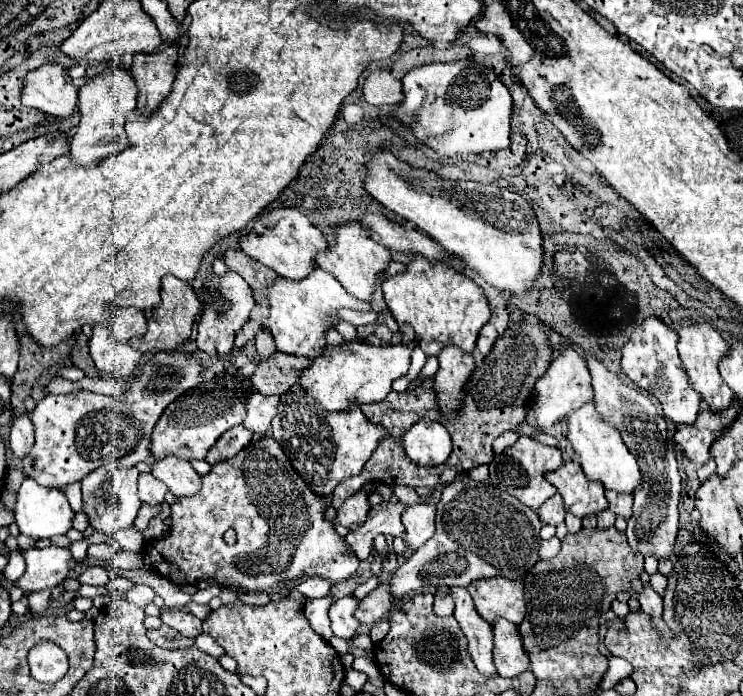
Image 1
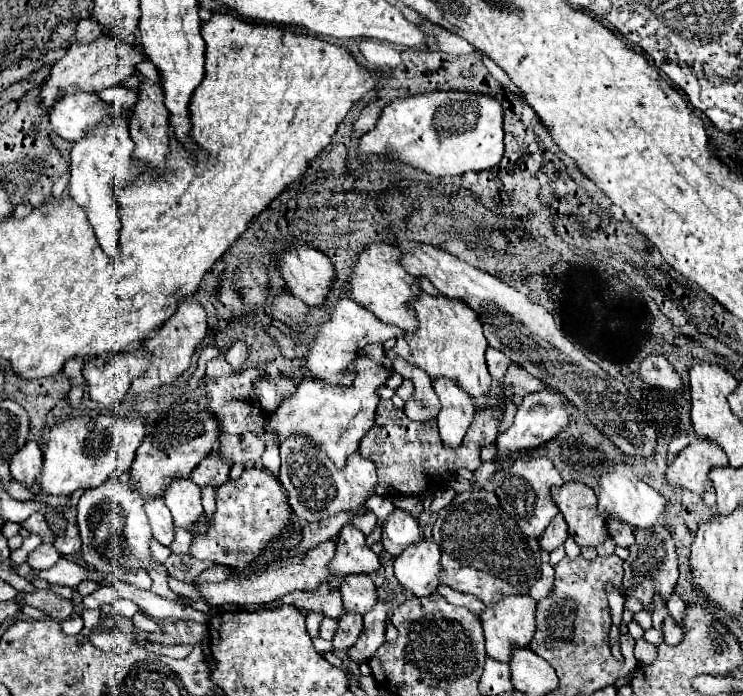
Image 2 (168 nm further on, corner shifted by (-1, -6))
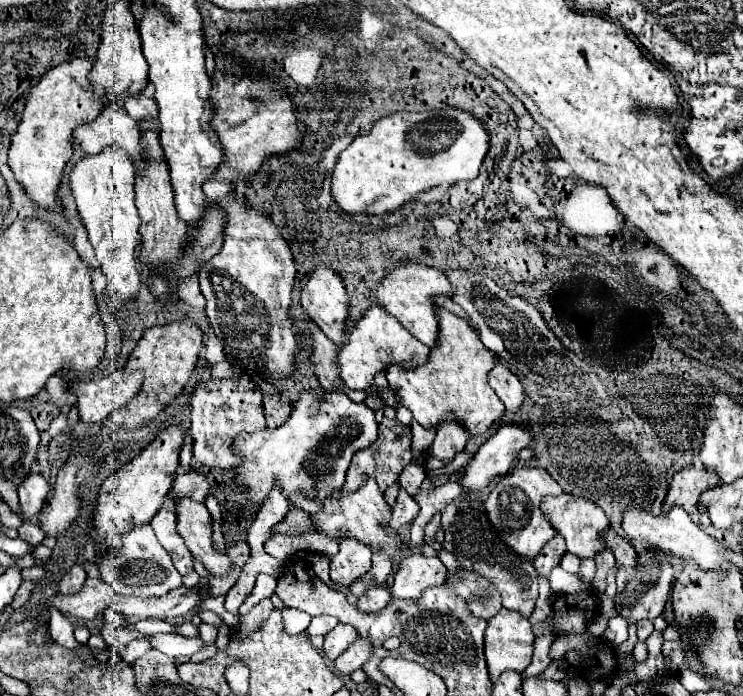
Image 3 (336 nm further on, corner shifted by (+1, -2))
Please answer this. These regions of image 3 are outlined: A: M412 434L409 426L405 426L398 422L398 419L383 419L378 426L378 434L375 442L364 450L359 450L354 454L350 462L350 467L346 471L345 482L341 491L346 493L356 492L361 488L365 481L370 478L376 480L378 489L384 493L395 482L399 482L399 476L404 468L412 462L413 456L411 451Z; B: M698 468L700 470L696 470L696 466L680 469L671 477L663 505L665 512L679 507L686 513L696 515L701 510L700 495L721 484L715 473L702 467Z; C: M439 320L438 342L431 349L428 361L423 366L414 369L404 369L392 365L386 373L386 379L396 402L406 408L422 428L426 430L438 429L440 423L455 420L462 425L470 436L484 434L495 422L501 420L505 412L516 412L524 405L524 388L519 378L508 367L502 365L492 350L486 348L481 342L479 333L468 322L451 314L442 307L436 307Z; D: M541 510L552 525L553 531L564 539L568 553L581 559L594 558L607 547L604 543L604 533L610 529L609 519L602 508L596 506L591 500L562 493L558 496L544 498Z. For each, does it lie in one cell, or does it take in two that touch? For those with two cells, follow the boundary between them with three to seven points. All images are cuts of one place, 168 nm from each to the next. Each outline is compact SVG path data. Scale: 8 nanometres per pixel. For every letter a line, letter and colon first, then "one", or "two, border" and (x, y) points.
A: one
B: one
C: two, border (496, 358), (487, 374), (487, 381), (502, 402), (505, 411)
D: one

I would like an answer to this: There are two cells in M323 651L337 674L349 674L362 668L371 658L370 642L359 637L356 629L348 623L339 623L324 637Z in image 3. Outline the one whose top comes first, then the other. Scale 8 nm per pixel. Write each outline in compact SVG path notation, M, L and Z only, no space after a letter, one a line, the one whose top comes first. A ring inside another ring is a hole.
M339 623L329 634L324 637L324 645L320 651L323 651L327 660L335 662L348 647L359 638L356 629L348 623Z
M356 638L348 650L342 653L338 659L332 663L332 668L337 674L349 674L362 668L362 665L371 658L372 647L370 642L364 638Z

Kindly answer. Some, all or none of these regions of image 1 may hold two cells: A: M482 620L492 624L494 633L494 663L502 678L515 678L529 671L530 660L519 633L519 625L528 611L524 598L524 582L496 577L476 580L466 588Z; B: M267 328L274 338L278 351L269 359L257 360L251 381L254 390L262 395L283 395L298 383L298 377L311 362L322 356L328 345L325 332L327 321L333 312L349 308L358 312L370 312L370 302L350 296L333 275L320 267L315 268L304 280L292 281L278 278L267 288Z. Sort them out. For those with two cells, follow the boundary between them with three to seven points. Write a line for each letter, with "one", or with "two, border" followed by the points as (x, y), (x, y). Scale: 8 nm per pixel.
A: two, border (517, 624), (507, 619), (499, 618), (493, 625)
B: two, border (278, 351), (303, 355), (311, 361)

